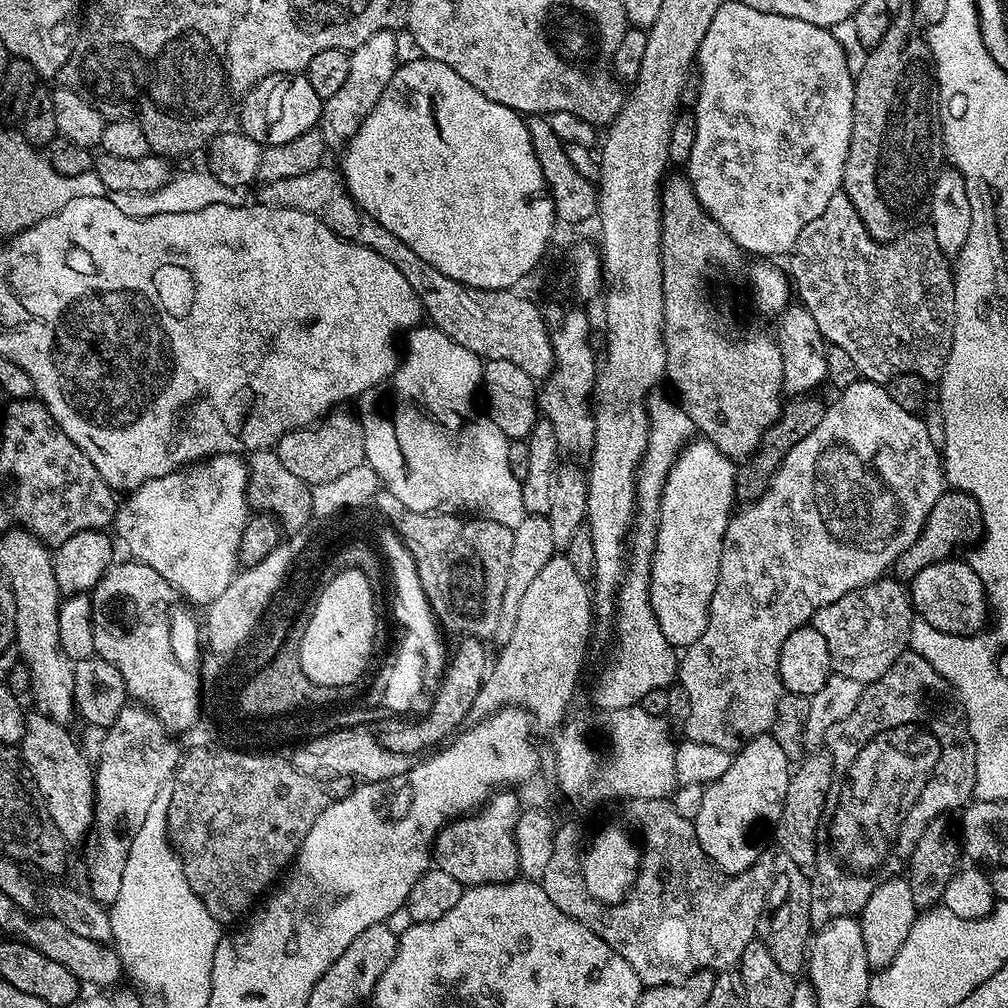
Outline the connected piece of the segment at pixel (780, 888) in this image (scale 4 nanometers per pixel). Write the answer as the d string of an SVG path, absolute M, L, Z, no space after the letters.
M780 854L772 860L772 885L766 898L764 912L760 915L758 940L770 950L770 958L790 977L803 969L810 947L810 937L814 925L810 918L810 890L812 882L809 873L803 868L794 866L790 858Z

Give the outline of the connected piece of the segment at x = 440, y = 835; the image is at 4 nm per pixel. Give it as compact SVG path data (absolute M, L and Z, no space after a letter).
M496 790L483 805L471 814L448 821L436 834L432 844L432 859L450 878L458 878L465 886L473 884L505 884L517 879L518 850L516 849L516 823L522 803L512 790Z

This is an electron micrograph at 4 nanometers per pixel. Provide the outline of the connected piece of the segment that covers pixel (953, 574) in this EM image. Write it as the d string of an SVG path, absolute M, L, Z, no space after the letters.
M957 558L934 562L911 577L910 597L918 616L947 636L974 636L989 623L990 605L978 574L971 563Z

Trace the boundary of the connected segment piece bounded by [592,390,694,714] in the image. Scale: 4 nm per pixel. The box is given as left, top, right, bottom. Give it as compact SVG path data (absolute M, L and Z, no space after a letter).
M656 390L648 397L648 441L640 468L636 471L636 507L638 511L630 533L630 555L626 560L624 581L620 583L617 592L616 615L614 617L616 644L612 660L601 670L600 677L597 678L596 685L592 688L593 700L598 707L605 708L605 713L608 714L623 708L637 707L640 700L646 698L646 694L650 694L650 690L668 689L674 684L678 676L679 657L677 649L662 634L658 620L654 617L652 604L648 601L652 552L656 548L656 523L660 521L660 495L664 489L664 483L668 481L673 462L694 436L694 429L686 410L681 408L671 395L668 396L663 396L660 390Z

